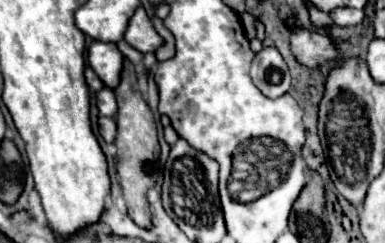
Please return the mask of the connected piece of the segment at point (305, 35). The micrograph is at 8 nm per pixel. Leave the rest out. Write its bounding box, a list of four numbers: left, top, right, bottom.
[290,29,336,69]

